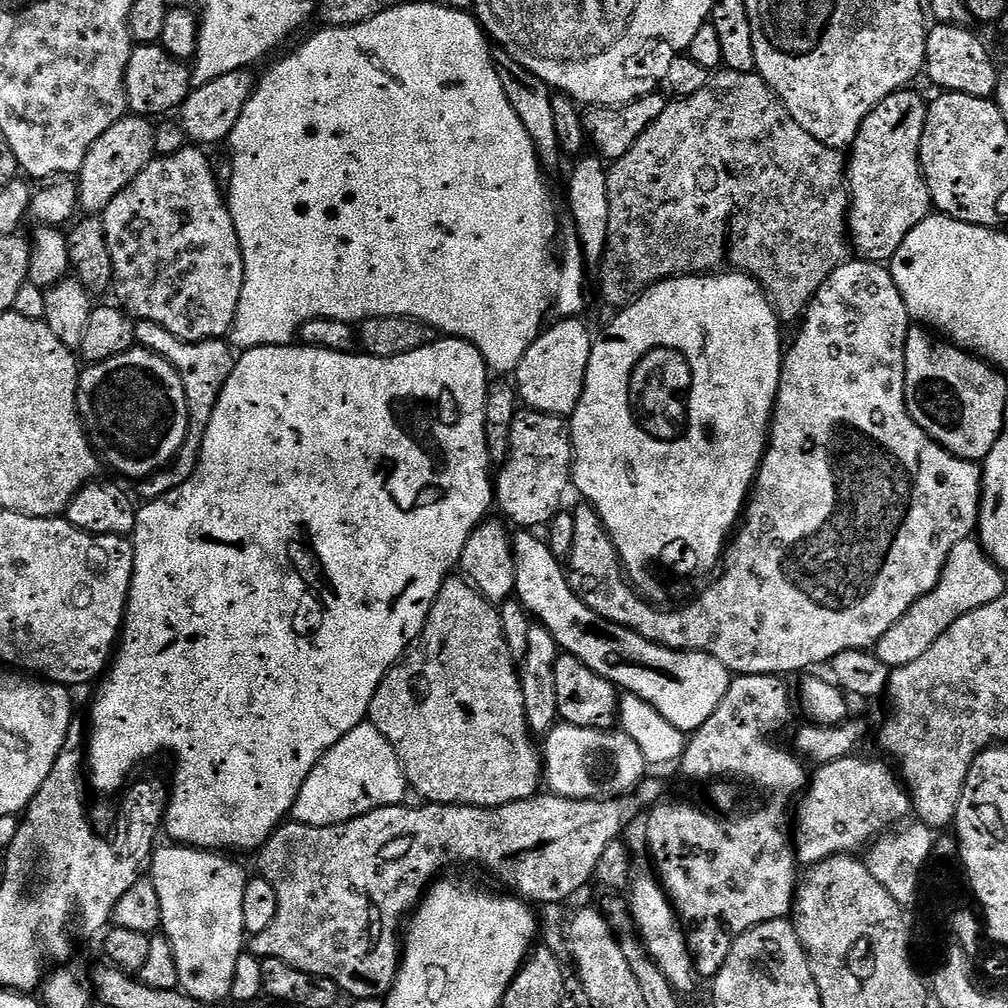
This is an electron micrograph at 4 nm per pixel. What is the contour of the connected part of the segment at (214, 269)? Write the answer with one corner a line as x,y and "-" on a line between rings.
187,146
169,156
157,155
102,213
102,227
112,258
114,293
137,321
158,323
190,343
224,340
238,314
244,285
244,254
229,201
220,193
212,160
200,146

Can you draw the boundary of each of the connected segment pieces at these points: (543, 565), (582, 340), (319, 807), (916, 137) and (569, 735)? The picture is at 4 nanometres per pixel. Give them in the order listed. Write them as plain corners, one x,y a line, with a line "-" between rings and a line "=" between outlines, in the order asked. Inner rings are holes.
528,530
515,533
513,552
517,556
515,595
520,604
551,632
557,649
578,658
617,689
645,700
666,722
685,734
697,732
718,710
734,679
725,664
705,652
686,652
648,640
641,632
602,618
582,602
568,585
568,573
561,557
555,556
539,535
=
560,318
557,324
545,327
541,331
540,337
529,345
522,362
516,368
514,373
514,387
518,393
519,399
524,400
529,409
532,410
560,410
556,408
565,408
571,410
578,406
582,398
582,390
586,382
586,370
590,366
590,354
594,336
588,333
588,328
583,324
580,318
=
359,724
346,738
339,740
314,766
308,776
296,805
290,816
295,823
310,826
334,826
350,822
370,810
405,803
410,785
404,777
404,768
400,764
394,746
371,724
=
901,90
887,96
862,122
850,149
850,159
846,164
850,189
848,231
851,247
855,251
857,248
860,251
857,253
866,260
891,261
898,246
906,242
910,230
922,223
934,208
932,196
928,193
928,183
924,180
924,169
920,167
922,130
926,126
929,101
912,91
=
557,723
552,731
542,740
542,759
544,762
543,779
551,795
565,796
574,800
602,800
627,796
641,780
645,779
646,761
642,750
638,750
638,742
630,738
623,730
611,732
611,727
583,728
573,724

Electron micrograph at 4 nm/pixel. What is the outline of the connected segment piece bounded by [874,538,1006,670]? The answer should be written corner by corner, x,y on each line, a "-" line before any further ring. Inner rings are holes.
979,539
958,542
958,546
950,550
950,558
946,558
938,586
934,586
930,594
918,598
918,602
914,602
914,606
910,606
910,610
906,610
906,614
902,614
902,618
876,643
877,658
886,662
890,670
918,662
918,658
922,658
922,654
926,654
926,650
930,650
930,646
934,646
934,642
938,642
938,638
942,638
962,614
970,614
970,610
978,610
994,602
994,598
1005,595
1004,576
1002,569
984,551

